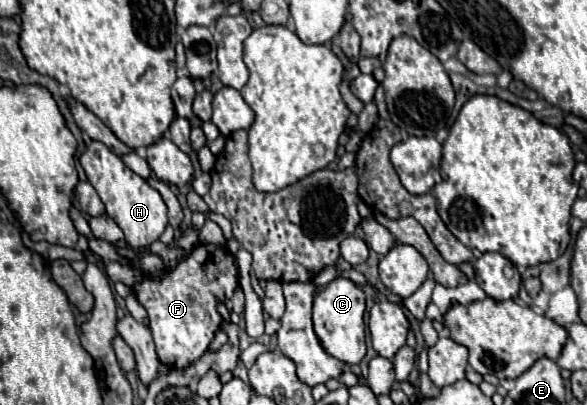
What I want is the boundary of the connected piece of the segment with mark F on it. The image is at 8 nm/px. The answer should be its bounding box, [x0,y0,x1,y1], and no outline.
[133,244,239,370]

